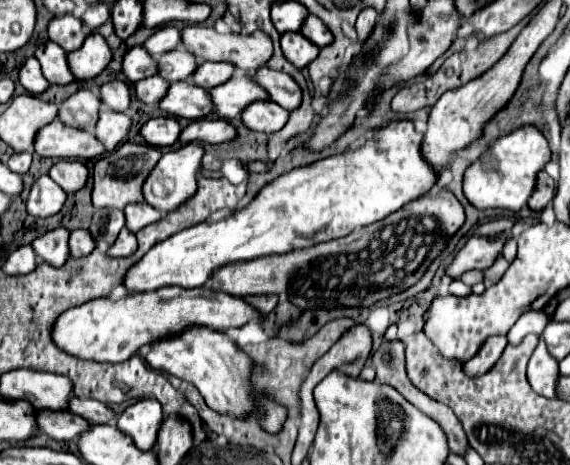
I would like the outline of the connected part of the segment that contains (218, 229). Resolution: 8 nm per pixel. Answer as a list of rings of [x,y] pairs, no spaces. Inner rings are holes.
[[[391,121],[357,149],[347,149],[311,165],[295,167],[267,183],[259,195],[235,215],[211,225],[193,225],[153,245],[125,273],[123,287],[129,293],[155,291],[169,285],[187,289],[201,287],[207,283],[211,271],[221,265],[309,247],[375,223],[429,193],[437,183],[439,171],[421,155],[421,143],[423,133],[415,129],[413,121]]]

